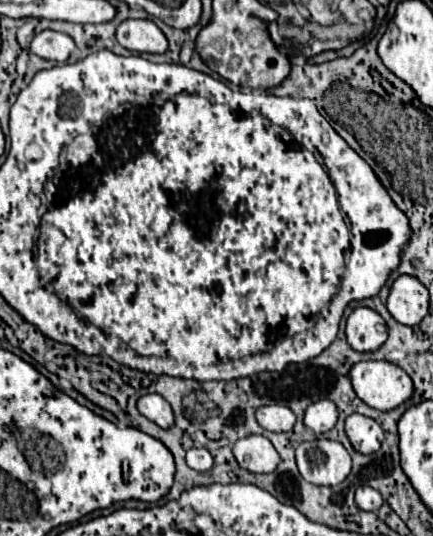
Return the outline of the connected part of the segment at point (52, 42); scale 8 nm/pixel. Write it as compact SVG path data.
M41 31L39 35L35 35L33 43L31 43L31 51L47 61L67 61L73 51L75 51L75 41L65 35L65 33L57 33L57 31Z

